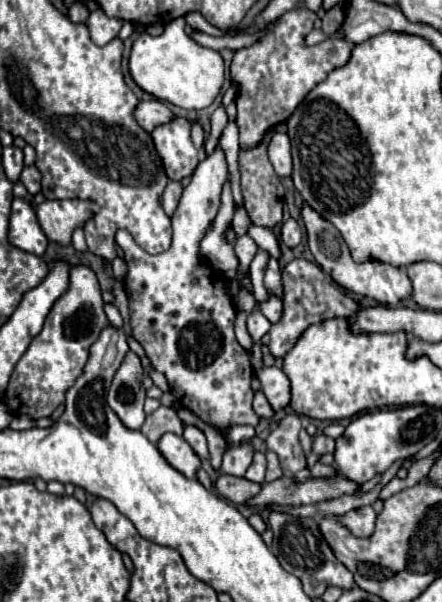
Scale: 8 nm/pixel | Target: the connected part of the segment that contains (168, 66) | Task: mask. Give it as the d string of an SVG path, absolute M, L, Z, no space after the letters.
M174 19L158 37L146 31L138 35L130 53L130 73L134 81L150 95L174 103L182 109L210 107L224 83L224 59L218 51L198 45L184 31L184 19Z

